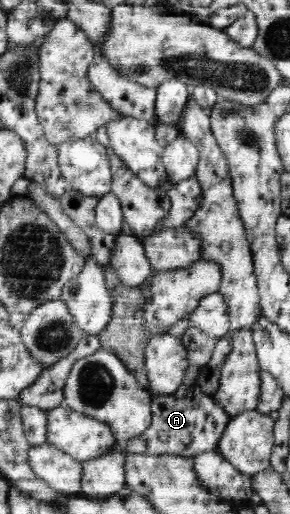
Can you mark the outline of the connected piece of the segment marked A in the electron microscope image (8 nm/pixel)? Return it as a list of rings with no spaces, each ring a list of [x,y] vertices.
[[[196,384],[189,388],[181,385],[174,395],[152,398],[150,426],[142,434],[127,440],[124,446],[128,453],[193,458],[217,448],[220,435],[230,419],[231,416]]]

